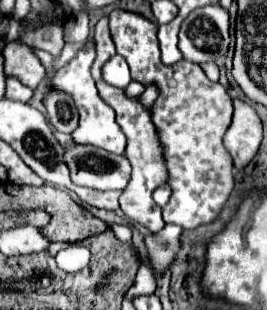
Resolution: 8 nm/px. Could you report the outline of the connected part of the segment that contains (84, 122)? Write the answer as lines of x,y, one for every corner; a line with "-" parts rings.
88,40
80,50
78,50
78,56
74,56
62,70
56,72
56,78
54,78
54,88
56,90
64,90
68,92
74,102
76,102
76,108
79,112
79,125
76,130
71,134
72,140
76,144
90,144
90,146
96,146
96,148
104,148
108,152
114,152
114,154
124,154
124,148
126,148
126,136
122,132
122,128
116,124
116,116
114,116
114,110
100,98
98,90
96,90
96,84
94,84
94,78
90,74
90,66
96,58
96,50
94,50
94,40

